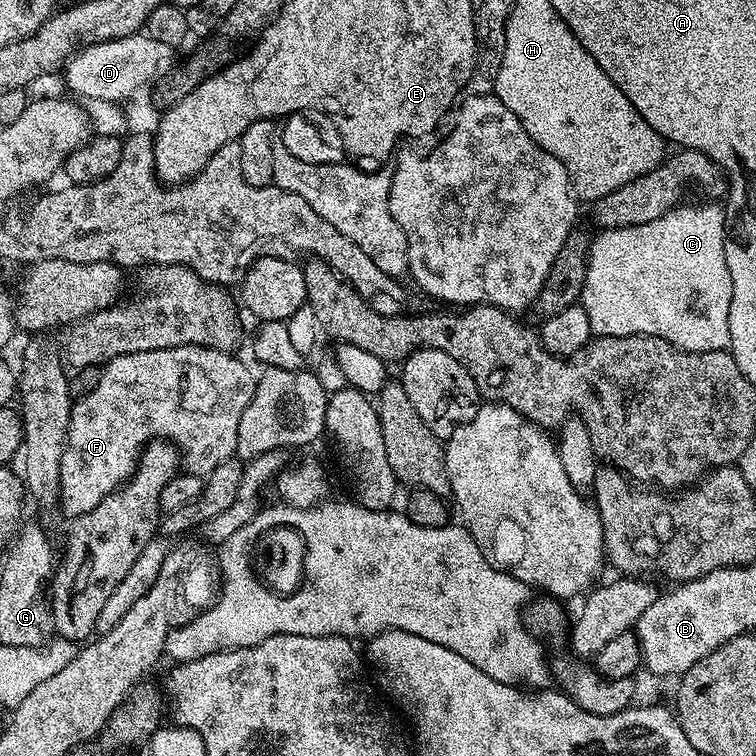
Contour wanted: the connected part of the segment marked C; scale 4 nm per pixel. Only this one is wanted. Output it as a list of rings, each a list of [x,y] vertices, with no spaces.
[[[708,202],[705,208],[672,208],[662,218],[654,218],[654,222],[642,222],[642,226],[626,226],[625,228],[606,228],[597,231],[592,237],[592,245],[588,251],[588,269],[584,285],[580,291],[579,305],[584,309],[586,328],[593,337],[598,336],[657,336],[670,342],[675,348],[687,352],[723,352],[730,345],[730,298],[732,283],[730,270],[726,270],[726,221],[724,209],[719,203]]]

